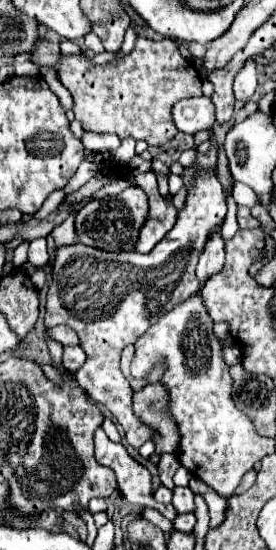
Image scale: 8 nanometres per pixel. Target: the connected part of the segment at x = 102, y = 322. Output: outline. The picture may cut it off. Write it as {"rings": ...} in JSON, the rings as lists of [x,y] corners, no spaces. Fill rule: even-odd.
{"rings":[[[199,171],[197,185],[187,195],[187,205],[179,213],[175,227],[151,253],[109,253],[81,243],[63,245],[55,253],[53,281],[47,291],[47,327],[63,323],[77,331],[87,361],[77,369],[75,379],[95,403],[105,405],[117,417],[127,443],[135,449],[139,449],[153,431],[131,411],[133,389],[119,369],[121,351],[125,345],[135,343],[159,317],[199,289],[195,277],[199,251],[209,239],[209,233],[223,225],[225,213],[225,193],[215,171]]]}

